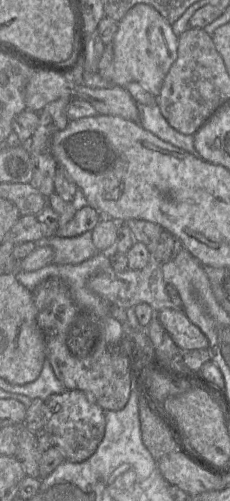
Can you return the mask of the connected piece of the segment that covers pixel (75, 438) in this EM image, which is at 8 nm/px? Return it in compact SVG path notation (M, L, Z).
M67 390L45 400L49 419L44 428L52 436L52 446L63 454L66 461L82 462L97 450L105 434L105 411L86 393Z

